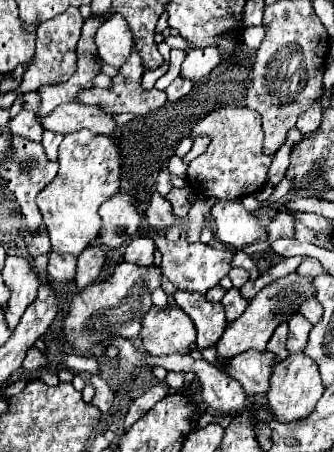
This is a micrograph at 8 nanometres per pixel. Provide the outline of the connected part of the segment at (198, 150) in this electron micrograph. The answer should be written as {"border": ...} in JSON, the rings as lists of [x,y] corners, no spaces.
{"border":[[[199,136],[193,140],[193,146],[190,152],[183,157],[183,162],[188,164],[193,159],[197,158],[201,153],[205,151],[210,143],[210,139],[207,136]]]}

